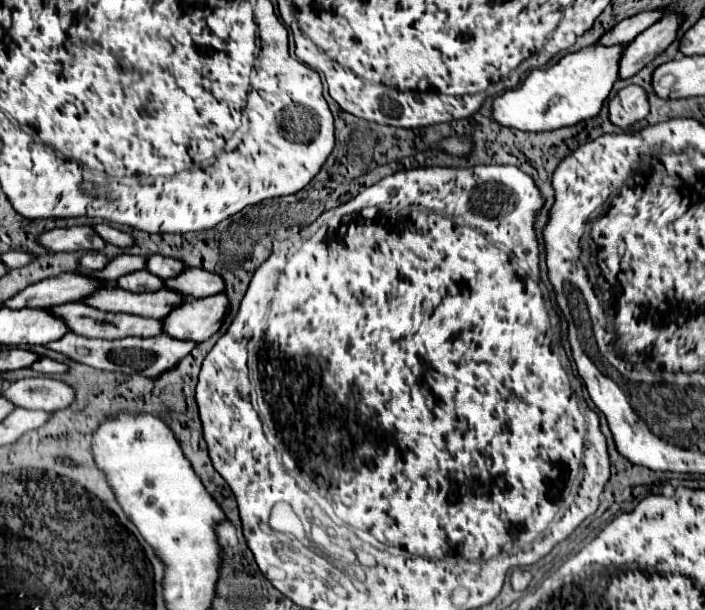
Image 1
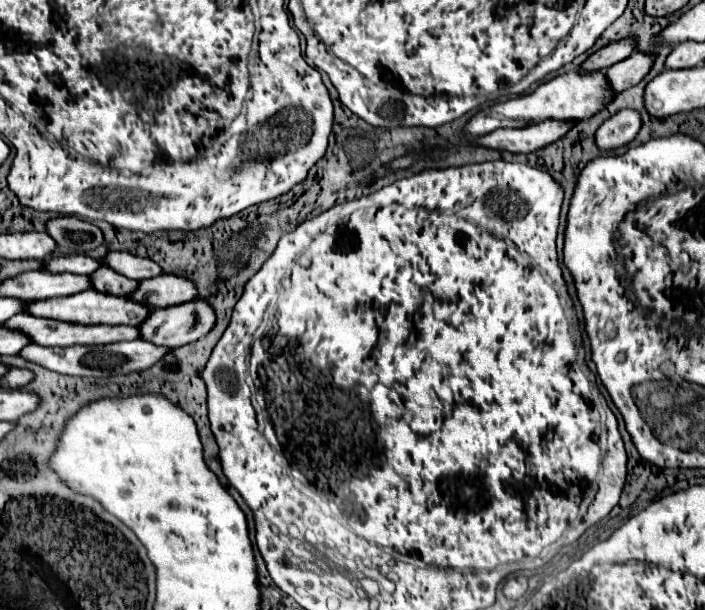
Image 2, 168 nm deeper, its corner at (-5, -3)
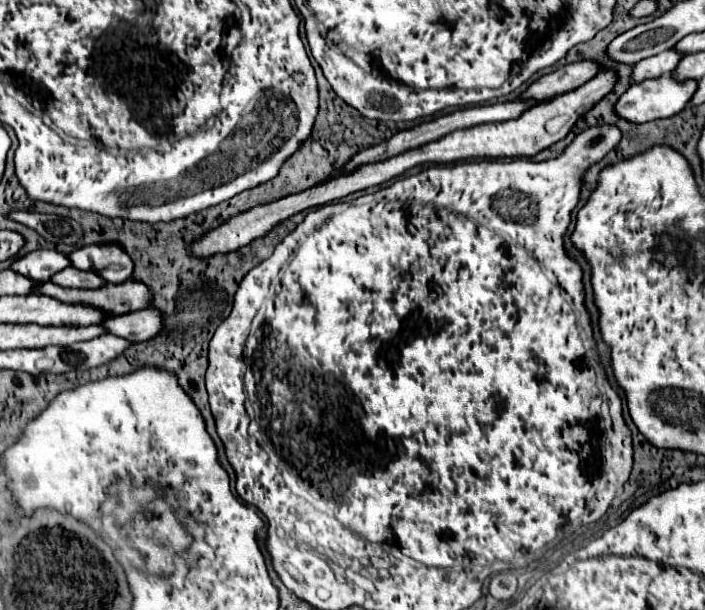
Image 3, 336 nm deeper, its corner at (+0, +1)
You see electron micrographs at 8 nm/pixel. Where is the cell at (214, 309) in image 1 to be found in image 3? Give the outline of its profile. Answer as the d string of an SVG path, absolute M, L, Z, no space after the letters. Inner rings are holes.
M144 308L134 310L120 316L110 316L108 322L104 322L110 334L122 336L130 342L146 342L156 338L164 328L164 318L158 308Z

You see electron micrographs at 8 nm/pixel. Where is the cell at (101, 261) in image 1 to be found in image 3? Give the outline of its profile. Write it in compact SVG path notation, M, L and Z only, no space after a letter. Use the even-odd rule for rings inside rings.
M34 250L22 258L18 258L10 268L40 282L48 282L56 272L68 268L70 258L56 250Z

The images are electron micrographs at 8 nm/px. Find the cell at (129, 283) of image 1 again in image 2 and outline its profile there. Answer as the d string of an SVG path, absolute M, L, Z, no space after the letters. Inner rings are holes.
M101 266L99 272L89 274L89 278L93 280L93 290L113 296L129 296L137 288L137 280L129 280L107 266Z

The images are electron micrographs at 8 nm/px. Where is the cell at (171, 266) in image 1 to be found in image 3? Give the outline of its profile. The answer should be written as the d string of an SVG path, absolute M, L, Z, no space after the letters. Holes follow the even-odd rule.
M94 244L74 250L70 254L72 266L80 270L92 270L100 274L106 282L120 284L134 274L134 262L116 244Z

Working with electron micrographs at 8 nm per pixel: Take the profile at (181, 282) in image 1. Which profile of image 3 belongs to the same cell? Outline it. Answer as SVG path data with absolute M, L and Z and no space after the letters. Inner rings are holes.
M48 280L40 284L40 294L52 296L62 302L90 304L108 314L126 314L126 312L148 308L152 304L152 292L140 280L126 280L122 284L106 284L104 288L98 288L98 290L62 288Z

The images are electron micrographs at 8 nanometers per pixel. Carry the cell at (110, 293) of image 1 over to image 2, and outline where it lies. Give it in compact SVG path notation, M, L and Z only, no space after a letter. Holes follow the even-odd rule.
M85 290L73 296L65 298L47 298L47 300L35 300L29 302L23 310L25 314L37 316L37 318L51 318L51 320L61 320L61 322L73 322L73 324L127 324L127 326L139 326L147 314L149 308L143 304L135 304L133 300L119 298L119 296L107 296L97 290Z

